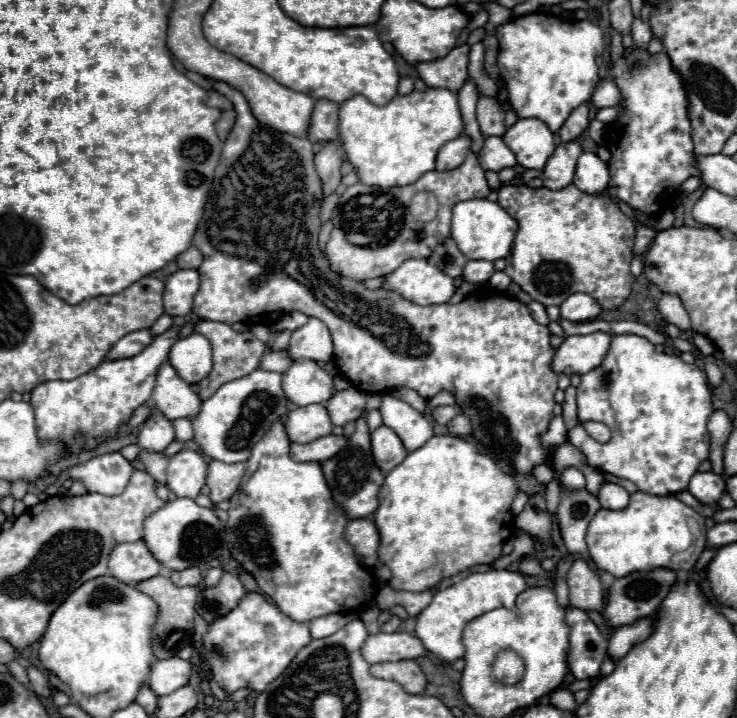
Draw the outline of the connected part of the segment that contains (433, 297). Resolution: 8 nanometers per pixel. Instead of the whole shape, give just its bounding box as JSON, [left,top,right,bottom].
[383,258,455,306]

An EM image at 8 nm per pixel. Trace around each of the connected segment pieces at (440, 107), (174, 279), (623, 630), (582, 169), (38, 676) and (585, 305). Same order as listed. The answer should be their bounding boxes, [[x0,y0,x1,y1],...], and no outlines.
[[339,88,463,190],[165,270,199,316],[609,618,653,662],[573,152,609,194],[27,666,51,698],[559,294,601,322]]

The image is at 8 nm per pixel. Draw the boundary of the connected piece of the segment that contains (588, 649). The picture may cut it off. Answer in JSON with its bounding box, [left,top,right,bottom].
[565,608,607,680]

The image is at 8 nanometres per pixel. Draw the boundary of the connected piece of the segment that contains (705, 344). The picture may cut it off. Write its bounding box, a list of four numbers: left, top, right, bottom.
[693,334,715,356]

